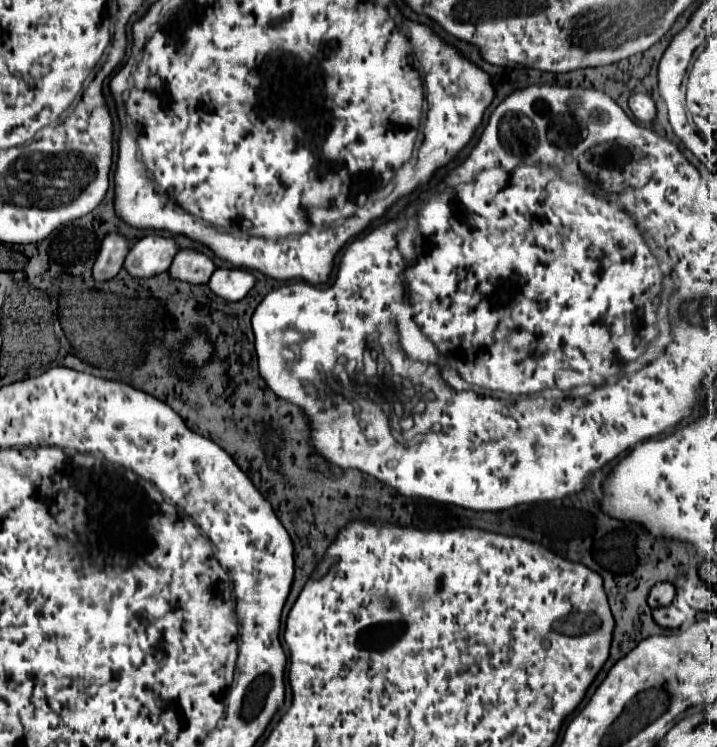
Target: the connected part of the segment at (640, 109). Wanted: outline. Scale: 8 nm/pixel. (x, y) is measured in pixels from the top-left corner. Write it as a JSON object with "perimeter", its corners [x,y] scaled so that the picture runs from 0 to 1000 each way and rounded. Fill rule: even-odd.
{"perimeter":[[[881,126],[876,134],[876,142],[893,163],[909,163],[915,155],[912,134],[904,126]]]}

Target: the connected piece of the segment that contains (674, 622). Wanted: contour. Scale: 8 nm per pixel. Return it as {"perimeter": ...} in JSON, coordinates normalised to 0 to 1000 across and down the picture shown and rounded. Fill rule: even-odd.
{"perimeter":[[[937,809],[915,814],[909,822],[912,822],[912,830],[926,841],[946,841],[954,833],[954,822]]]}

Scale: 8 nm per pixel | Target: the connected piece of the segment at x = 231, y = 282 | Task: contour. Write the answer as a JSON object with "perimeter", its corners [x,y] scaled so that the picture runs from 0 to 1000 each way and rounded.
{"perimeter":[[[304,359],[290,378],[301,396],[321,404],[338,402],[354,386],[354,380],[357,372],[340,359]]]}

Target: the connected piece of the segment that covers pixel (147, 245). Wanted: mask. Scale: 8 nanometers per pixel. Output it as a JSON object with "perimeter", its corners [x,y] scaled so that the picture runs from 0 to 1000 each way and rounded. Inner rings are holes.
{"perimeter":[[[206,313],[192,321],[176,343],[173,359],[192,372],[212,372],[237,359],[248,340],[248,324],[223,313]]]}

